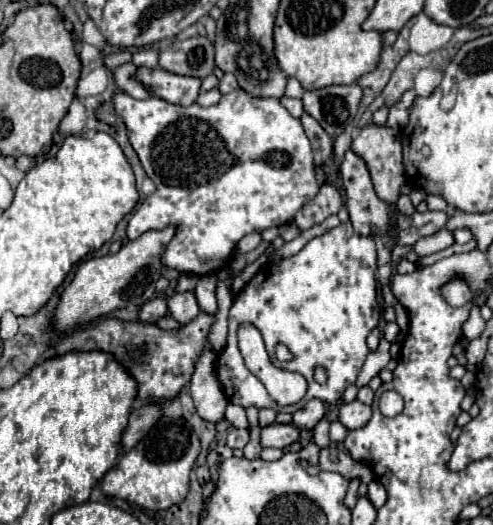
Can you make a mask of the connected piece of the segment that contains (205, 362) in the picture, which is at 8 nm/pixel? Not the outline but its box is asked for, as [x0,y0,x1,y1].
[189,350,227,424]

